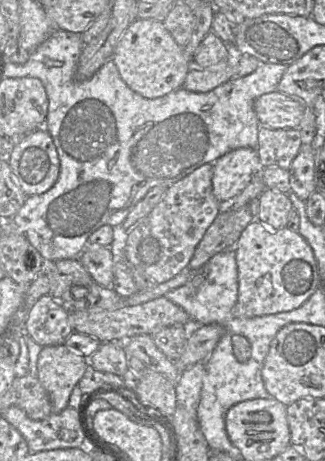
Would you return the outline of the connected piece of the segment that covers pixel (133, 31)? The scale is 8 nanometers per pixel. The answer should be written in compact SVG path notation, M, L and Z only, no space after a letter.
M137 19L120 38L112 59L127 86L144 98L156 99L181 88L193 63L184 48L178 45L164 23Z

